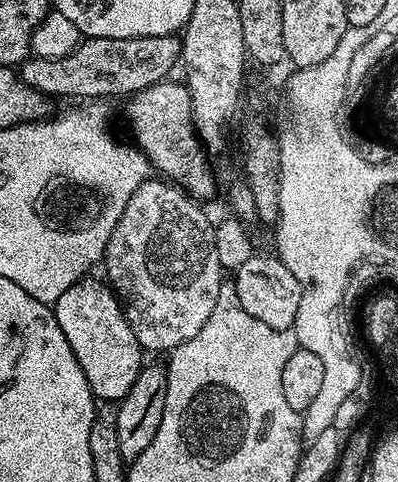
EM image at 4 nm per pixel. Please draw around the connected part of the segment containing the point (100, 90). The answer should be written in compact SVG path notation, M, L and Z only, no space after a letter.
M176 34L166 36L142 36L141 38L84 38L70 56L62 56L58 60L46 60L35 56L29 57L27 62L20 63L18 73L20 79L30 88L47 94L51 99L80 98L76 100L104 100L100 98L127 99L133 94L142 92L154 84L165 81L172 69L179 67L180 38Z

